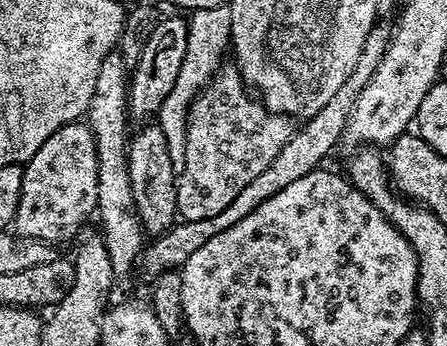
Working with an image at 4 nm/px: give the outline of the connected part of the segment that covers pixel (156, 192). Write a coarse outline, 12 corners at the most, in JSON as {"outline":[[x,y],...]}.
{"outline":[[161,126],[129,136],[132,197],[147,236],[179,218],[178,177]]}

